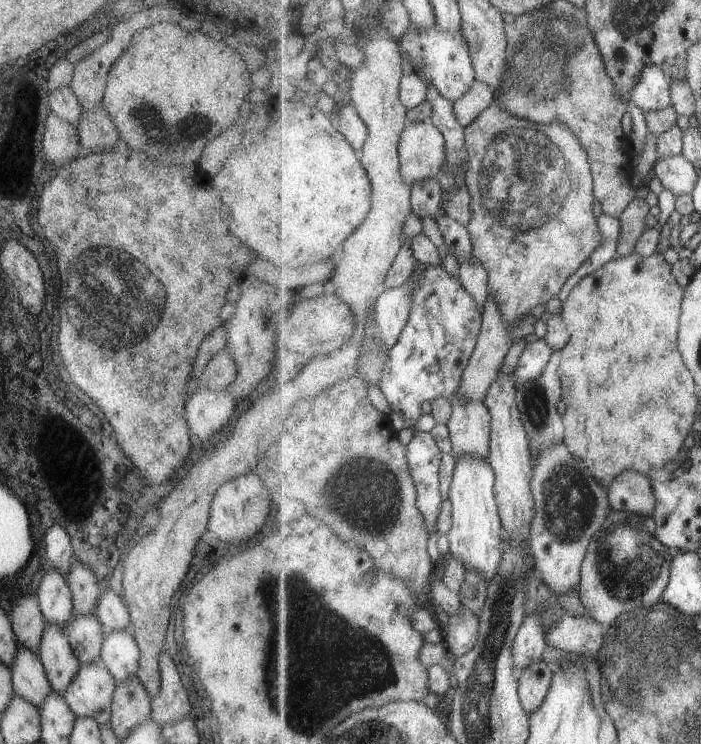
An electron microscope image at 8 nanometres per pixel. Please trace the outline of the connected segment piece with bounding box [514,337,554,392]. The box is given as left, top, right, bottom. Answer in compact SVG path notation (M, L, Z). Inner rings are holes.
M546 338L537 339L535 342L529 343L526 345L524 351L518 360L518 365L514 369L514 379L516 380L516 387L519 388L525 385L528 381L538 379L543 371L546 369L546 366L550 363L552 354L554 350L549 346L549 343L546 341Z

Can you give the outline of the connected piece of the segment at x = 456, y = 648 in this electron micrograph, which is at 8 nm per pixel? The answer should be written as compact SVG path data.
M461 608L449 618L448 630L444 643L451 652L451 657L460 657L471 652L478 641L480 617L475 616L469 608Z

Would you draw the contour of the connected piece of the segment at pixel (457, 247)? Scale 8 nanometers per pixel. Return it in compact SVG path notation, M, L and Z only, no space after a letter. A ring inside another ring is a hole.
M440 214L435 221L439 225L447 251L451 256L454 256L459 265L462 265L467 259L471 259L474 244L469 229L464 224L447 216L447 214Z

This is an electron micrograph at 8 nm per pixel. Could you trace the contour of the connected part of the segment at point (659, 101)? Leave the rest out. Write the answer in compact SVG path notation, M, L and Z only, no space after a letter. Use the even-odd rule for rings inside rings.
M648 65L632 89L632 105L646 113L666 109L672 105L671 85L673 77L656 65Z

